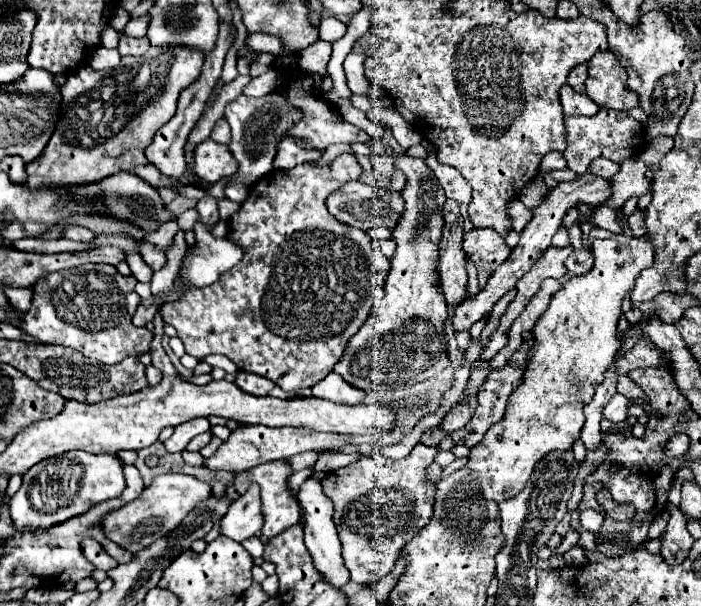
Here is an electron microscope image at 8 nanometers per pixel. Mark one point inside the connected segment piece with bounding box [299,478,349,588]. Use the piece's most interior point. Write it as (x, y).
(321, 540)

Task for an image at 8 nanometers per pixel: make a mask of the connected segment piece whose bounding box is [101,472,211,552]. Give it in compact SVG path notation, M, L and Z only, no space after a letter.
M163 474L153 478L151 486L147 486L137 500L121 506L119 510L111 510L111 514L105 514L101 518L101 528L105 536L117 546L129 552L139 552L153 540L167 536L171 530L175 530L181 524L181 520L189 514L189 510L195 508L199 502L207 500L209 496L211 486L207 482L201 482L187 474Z

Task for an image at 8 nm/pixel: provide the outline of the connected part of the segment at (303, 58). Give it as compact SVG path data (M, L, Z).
M317 40L307 50L303 50L303 54L299 54L297 62L299 62L299 68L303 68L307 72L327 76L329 58L331 58L331 44Z

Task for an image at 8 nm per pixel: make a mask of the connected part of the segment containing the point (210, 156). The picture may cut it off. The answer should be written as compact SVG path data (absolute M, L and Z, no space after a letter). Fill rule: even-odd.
M205 140L195 148L195 174L207 182L219 182L221 178L233 176L239 164L233 158L229 146Z

